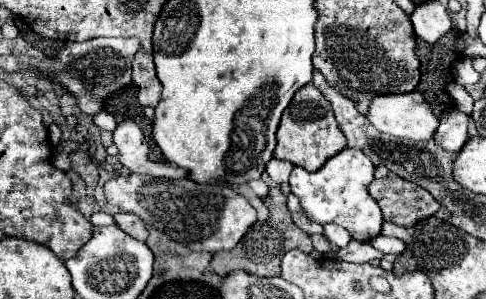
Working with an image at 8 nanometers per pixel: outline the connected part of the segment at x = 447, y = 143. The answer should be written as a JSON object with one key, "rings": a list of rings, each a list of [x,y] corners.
{"rings":[[[452,110],[440,118],[434,140],[448,152],[458,152],[468,142],[468,116]]]}

